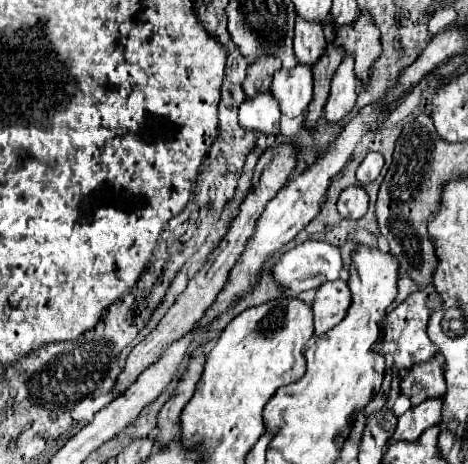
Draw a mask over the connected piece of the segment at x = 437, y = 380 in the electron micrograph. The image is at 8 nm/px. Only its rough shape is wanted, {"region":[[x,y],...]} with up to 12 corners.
{"region":[[433,356],[401,376],[411,406],[439,398],[443,358]]}

